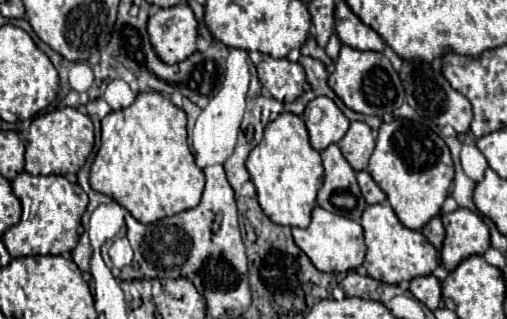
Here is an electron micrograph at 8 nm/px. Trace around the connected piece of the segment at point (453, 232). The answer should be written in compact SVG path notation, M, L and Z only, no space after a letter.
M460 207L452 213L442 215L442 223L446 237L440 257L442 265L448 271L454 271L454 267L470 255L484 255L490 247L490 233L486 223L470 209Z

